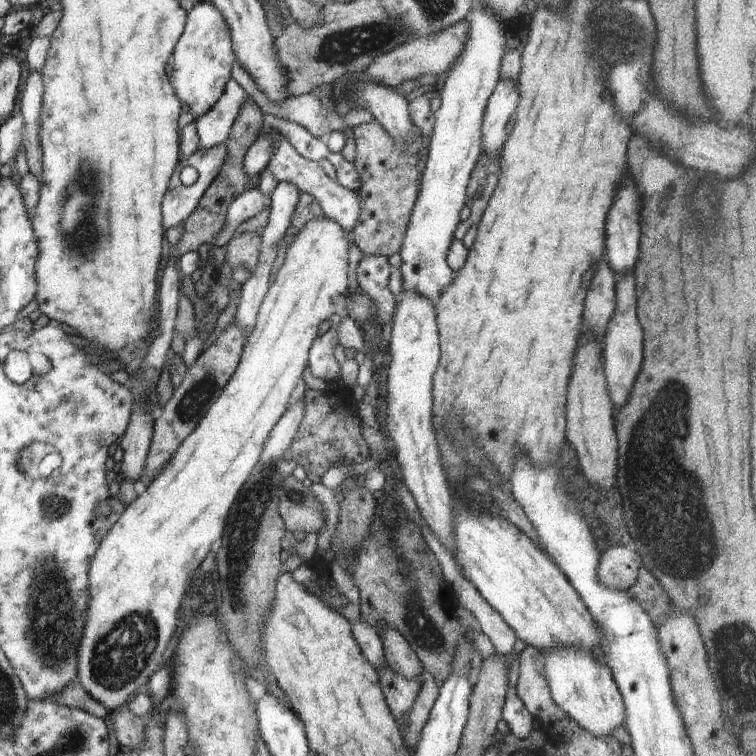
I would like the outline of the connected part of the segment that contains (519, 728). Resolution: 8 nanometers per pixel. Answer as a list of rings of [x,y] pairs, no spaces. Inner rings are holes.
[[[507,678],[504,700],[501,717],[508,724],[510,733],[519,739],[527,738],[531,730],[536,727],[535,720],[526,706],[524,706],[522,700],[518,698],[516,688],[510,687],[509,678]]]

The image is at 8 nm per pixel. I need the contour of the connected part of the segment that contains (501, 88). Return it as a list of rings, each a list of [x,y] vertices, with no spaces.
[[[499,80],[487,102],[481,124],[481,156],[500,155],[507,139],[506,124],[519,99],[517,82]]]

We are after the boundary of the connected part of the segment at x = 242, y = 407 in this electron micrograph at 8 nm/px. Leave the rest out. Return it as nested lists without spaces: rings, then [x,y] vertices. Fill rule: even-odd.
[[[322,216],[320,219],[311,220],[301,231],[296,234],[293,241],[288,245],[283,266],[278,270],[274,284],[267,290],[266,296],[262,301],[257,314],[257,323],[251,332],[248,340],[243,346],[240,362],[232,375],[232,378],[222,389],[220,396],[217,396],[216,402],[208,409],[203,419],[196,425],[196,428],[183,440],[183,443],[176,449],[170,464],[166,466],[163,472],[149,484],[145,491],[137,497],[122,511],[122,514],[115,520],[112,528],[104,535],[100,541],[96,554],[92,557],[88,572],[88,614],[83,628],[83,635],[77,646],[77,679],[82,688],[96,702],[106,707],[110,713],[117,712],[126,705],[126,702],[136,692],[146,687],[148,681],[154,672],[159,669],[159,662],[162,654],[168,648],[168,642],[172,640],[176,626],[179,622],[181,604],[185,598],[185,592],[191,583],[191,578],[195,575],[201,562],[210,550],[221,546],[222,531],[227,521],[228,511],[238,492],[248,480],[250,474],[256,469],[256,463],[262,452],[264,443],[270,434],[272,428],[285,413],[286,404],[290,398],[292,390],[301,381],[301,374],[308,362],[308,355],[312,343],[316,340],[318,324],[323,320],[330,320],[334,315],[344,312],[349,300],[348,286],[348,242],[344,235],[344,229],[336,222],[326,219]]]

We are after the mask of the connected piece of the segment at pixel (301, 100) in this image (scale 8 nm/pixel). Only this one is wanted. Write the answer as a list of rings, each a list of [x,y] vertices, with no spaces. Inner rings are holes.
[[[235,62],[232,65],[231,79],[235,80],[245,91],[247,96],[252,99],[263,114],[270,114],[270,116],[280,117],[287,121],[298,123],[302,125],[314,138],[326,140],[330,132],[333,130],[342,130],[344,126],[343,119],[338,117],[333,110],[330,110],[322,104],[316,94],[306,93],[303,95],[290,95],[284,102],[274,103],[270,102],[269,98],[256,86],[253,78],[238,64]]]

